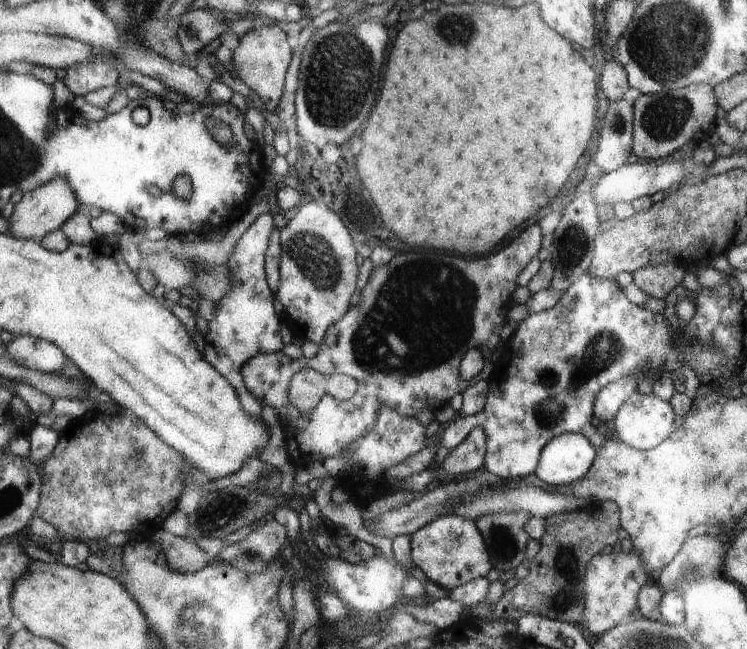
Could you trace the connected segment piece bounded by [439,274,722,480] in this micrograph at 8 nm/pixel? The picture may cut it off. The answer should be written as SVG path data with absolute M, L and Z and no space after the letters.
M583 274L571 282L561 293L556 304L546 310L527 315L519 326L514 324L508 330L505 342L497 352L496 361L491 364L491 374L487 379L487 394L483 409L474 415L459 415L459 424L450 422L439 436L439 446L453 450L463 436L474 426L481 426L485 433L485 458L482 469L495 474L503 480L525 478L531 474L543 446L551 438L573 432L583 434L593 448L597 450L605 436L601 436L589 423L593 414L595 396L606 384L634 376L635 390L641 394L652 392L653 382L663 374L669 375L680 365L689 365L700 385L709 384L711 378L717 378L718 367L722 361L722 351L697 351L694 347L679 345L674 331L661 314L652 314L641 306L628 302L621 288L614 281L599 279Z

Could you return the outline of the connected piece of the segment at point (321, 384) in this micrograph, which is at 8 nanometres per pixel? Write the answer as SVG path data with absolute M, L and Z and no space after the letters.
M303 368L295 374L288 388L289 404L303 412L311 412L327 396L342 401L353 398L359 382L353 376L321 374L313 368Z

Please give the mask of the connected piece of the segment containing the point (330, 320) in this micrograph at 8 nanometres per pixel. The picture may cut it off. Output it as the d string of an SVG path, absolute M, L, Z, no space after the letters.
M321 200L304 201L295 217L280 230L282 254L280 259L280 282L275 298L283 306L296 328L303 332L305 340L321 345L331 326L351 311L351 298L357 290L357 250L341 216L327 208Z

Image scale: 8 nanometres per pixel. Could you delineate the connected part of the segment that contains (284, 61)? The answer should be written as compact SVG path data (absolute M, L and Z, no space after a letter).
M274 23L247 32L233 52L232 62L239 79L261 98L264 108L272 113L276 113L282 100L286 76L294 57L293 44L289 38L285 26Z

